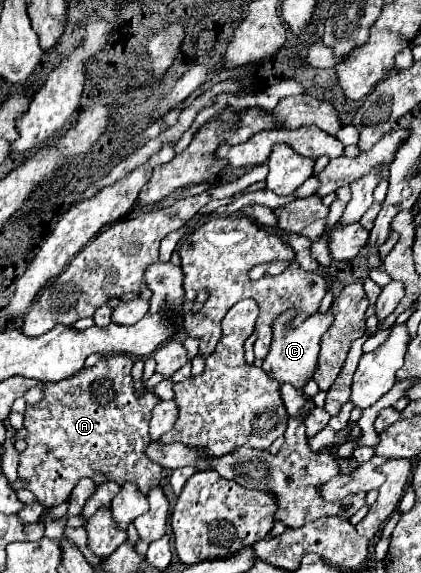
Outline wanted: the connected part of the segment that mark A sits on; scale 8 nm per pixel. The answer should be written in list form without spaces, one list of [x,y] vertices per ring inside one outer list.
[[[106,355],[106,357],[102,357],[94,367],[82,369],[80,373],[76,373],[76,375],[70,377],[70,379],[64,379],[64,381],[58,381],[58,383],[46,383],[46,387],[44,387],[44,399],[42,399],[40,403],[36,403],[36,405],[28,405],[28,407],[26,407],[26,413],[24,413],[24,429],[28,431],[28,435],[26,435],[26,439],[24,439],[24,441],[26,441],[26,449],[24,449],[24,453],[20,453],[18,477],[26,479],[26,489],[30,489],[30,491],[36,495],[36,499],[38,499],[40,505],[52,507],[52,505],[64,503],[64,501],[70,497],[72,489],[78,485],[78,481],[80,481],[82,477],[90,477],[96,485],[106,483],[106,481],[116,481],[118,485],[124,485],[124,483],[132,481],[132,483],[138,485],[138,491],[140,491],[142,495],[148,495],[148,491],[160,483],[160,479],[162,479],[162,467],[156,465],[156,463],[152,463],[152,461],[144,455],[144,447],[152,441],[150,435],[148,435],[150,413],[152,413],[152,409],[154,409],[162,399],[156,397],[154,393],[144,393],[142,397],[134,397],[134,393],[132,393],[134,381],[132,381],[132,375],[130,375],[132,365],[134,365],[134,359],[128,357],[128,355]]]

